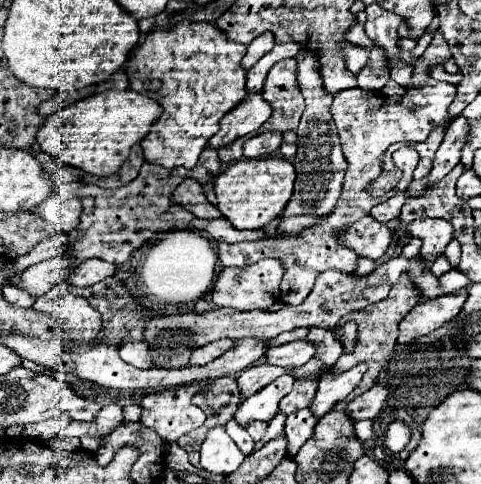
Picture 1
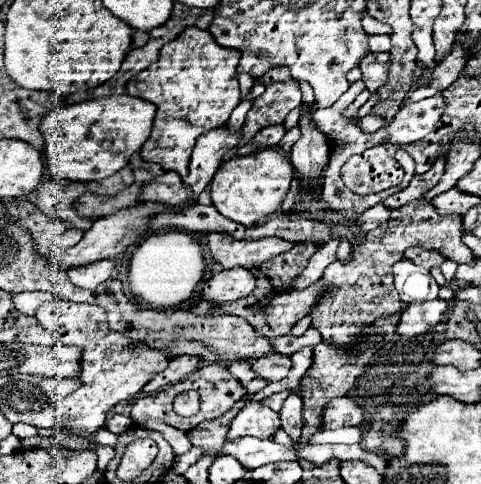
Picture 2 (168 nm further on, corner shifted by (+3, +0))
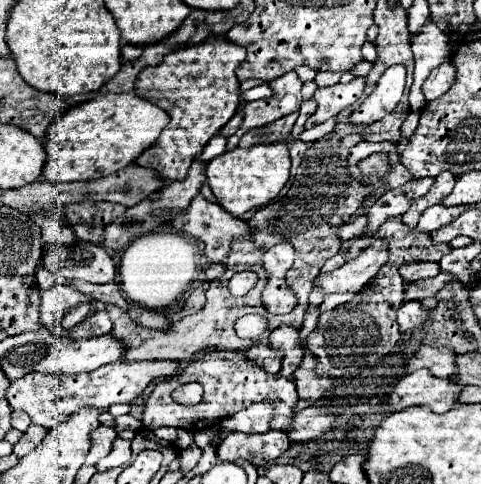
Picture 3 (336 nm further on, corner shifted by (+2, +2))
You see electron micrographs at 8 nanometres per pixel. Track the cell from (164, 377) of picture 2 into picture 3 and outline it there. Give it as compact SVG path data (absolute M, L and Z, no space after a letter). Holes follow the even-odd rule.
M118 361L110 365L102 365L88 373L78 375L56 375L56 373L30 373L22 379L12 381L6 399L12 409L22 409L30 415L32 423L52 429L70 415L74 415L80 407L98 407L108 409L112 403L130 403L138 397L146 385L156 379L166 379L178 373L176 361Z

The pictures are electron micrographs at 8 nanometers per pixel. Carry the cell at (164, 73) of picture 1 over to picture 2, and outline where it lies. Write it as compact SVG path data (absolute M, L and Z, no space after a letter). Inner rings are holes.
M187 27L179 37L169 41L155 63L133 75L127 93L157 105L151 137L141 147L145 161L159 163L165 171L187 175L189 159L199 135L227 123L231 111L241 101L237 83L237 63L241 53L217 45L209 31Z

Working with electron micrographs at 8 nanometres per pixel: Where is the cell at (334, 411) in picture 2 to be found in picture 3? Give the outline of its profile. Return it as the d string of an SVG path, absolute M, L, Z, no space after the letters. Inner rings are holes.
M308 407L302 411L294 411L292 425L286 429L290 441L306 443L322 433L326 433L334 425L334 415L326 413L324 407Z

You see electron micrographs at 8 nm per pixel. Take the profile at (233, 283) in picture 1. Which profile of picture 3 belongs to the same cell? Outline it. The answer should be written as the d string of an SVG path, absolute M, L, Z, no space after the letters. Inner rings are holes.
M242 271L242 273L236 273L230 283L228 283L228 289L230 293L234 295L244 295L246 291L250 291L252 287L256 285L256 275L252 271Z

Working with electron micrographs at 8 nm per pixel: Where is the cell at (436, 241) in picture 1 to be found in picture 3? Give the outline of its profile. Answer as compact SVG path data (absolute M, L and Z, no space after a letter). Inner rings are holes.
M410 263L410 265L402 265L400 275L404 279L404 283L414 283L420 279L428 279L428 277L436 277L440 273L440 265L438 263Z

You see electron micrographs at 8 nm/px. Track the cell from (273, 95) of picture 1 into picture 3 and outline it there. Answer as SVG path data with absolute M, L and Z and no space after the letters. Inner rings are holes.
M290 71L284 77L278 77L278 79L270 81L268 87L272 89L272 97L250 101L250 103L244 105L244 119L242 119L238 131L232 137L228 137L228 143L226 143L228 151L238 147L240 137L248 129L262 127L266 123L282 119L284 115L290 115L290 113L300 109L300 103L302 103L302 95L300 95L302 81L296 75L296 71Z

